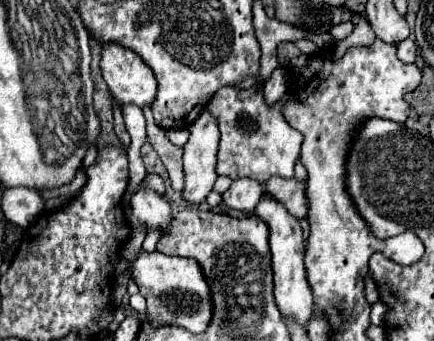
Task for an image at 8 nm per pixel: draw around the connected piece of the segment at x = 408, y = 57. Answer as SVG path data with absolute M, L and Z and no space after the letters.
M411 37L403 39L399 45L397 45L397 57L403 61L403 63L415 63L415 57L417 57L417 45Z

